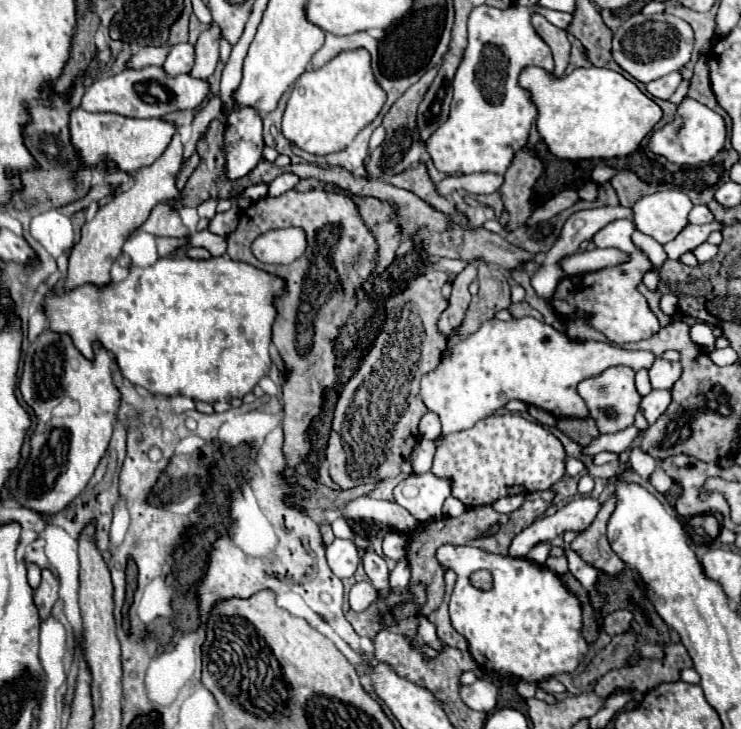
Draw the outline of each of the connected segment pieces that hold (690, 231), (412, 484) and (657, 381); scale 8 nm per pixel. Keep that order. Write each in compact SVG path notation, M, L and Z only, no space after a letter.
M711 222L711 224L705 224L705 226L693 226L693 224L689 224L675 240L671 240L671 242L667 242L667 244L663 246L665 252L667 252L667 258L679 260L681 254L691 252L691 250L695 250L701 242L705 242L707 236L709 236L709 232L721 230L721 228L723 228L721 222Z
M431 472L409 476L397 484L395 502L415 518L441 518L443 480Z
M657 358L649 370L653 390L671 390L675 380L681 376L681 364Z

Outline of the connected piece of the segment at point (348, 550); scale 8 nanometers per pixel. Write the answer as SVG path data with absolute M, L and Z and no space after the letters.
M337 538L333 544L327 546L325 552L327 552L327 562L329 562L333 574L339 578L351 578L355 574L357 566L361 564L353 538L347 538L347 540Z

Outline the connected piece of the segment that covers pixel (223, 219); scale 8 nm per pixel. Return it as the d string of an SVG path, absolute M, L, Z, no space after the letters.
M233 204L227 212L217 214L217 216L211 220L209 230L211 230L213 234L217 234L217 236L229 236L229 234L235 230L237 222L239 222L239 208Z

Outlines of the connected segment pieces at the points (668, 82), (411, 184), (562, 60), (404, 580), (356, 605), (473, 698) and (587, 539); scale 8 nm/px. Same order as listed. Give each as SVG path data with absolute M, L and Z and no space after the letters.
M671 72L663 78L657 78L655 82L647 84L647 94L651 94L653 98L661 98L661 100L669 100L671 94L677 90L681 82L681 72Z
M419 162L419 164L415 164L415 166L411 166L409 170L403 170L401 174L391 176L389 182L391 182L393 186L407 188L407 190L415 192L417 196L421 196L423 200L435 204L439 210L447 212L455 222L459 222L459 224L469 224L469 222L455 210L455 206L453 206L447 198L439 196L439 192L435 190L435 184L433 184L433 180L431 180L431 176L429 176L429 172L427 172L427 164Z
M537 12L533 14L533 26L539 32L539 36L549 44L549 48L553 52L553 58L555 58L553 74L563 76L565 68L569 64L569 48L571 48L571 44L567 40L567 32L557 28L557 26L553 26L545 16L541 16Z
M399 560L395 570L391 572L391 590L395 594L403 594L407 590L407 584L411 580L411 570L409 570L409 562L407 560Z
M357 582L351 588L349 604L355 612L363 612L363 610L367 610L367 606L371 606L375 602L375 598L377 598L377 590L369 582Z
M477 680L471 686L461 686L461 700L481 712L491 712L497 702L497 686L489 680Z
M611 494L607 498L607 502L601 506L593 524L571 542L573 548L579 546L575 550L581 552L585 562L589 562L593 568L599 568L607 574L619 574L625 568L623 560L611 550L611 546L607 542L607 522L615 510L615 502L617 502L617 498L615 498L615 494Z

